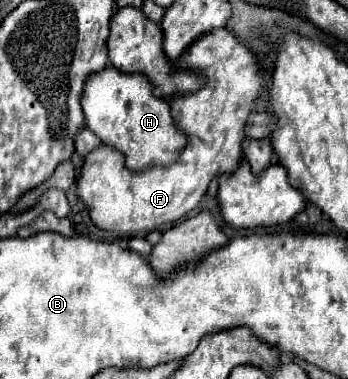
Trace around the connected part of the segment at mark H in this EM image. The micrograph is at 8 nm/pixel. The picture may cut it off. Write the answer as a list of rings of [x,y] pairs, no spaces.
[[[111,64],[101,72],[93,72],[93,76],[85,80],[81,108],[85,126],[93,130],[103,144],[111,144],[123,152],[131,170],[165,166],[175,160],[187,144],[185,134],[175,128],[169,102],[153,96],[153,86],[143,74],[125,74]]]

